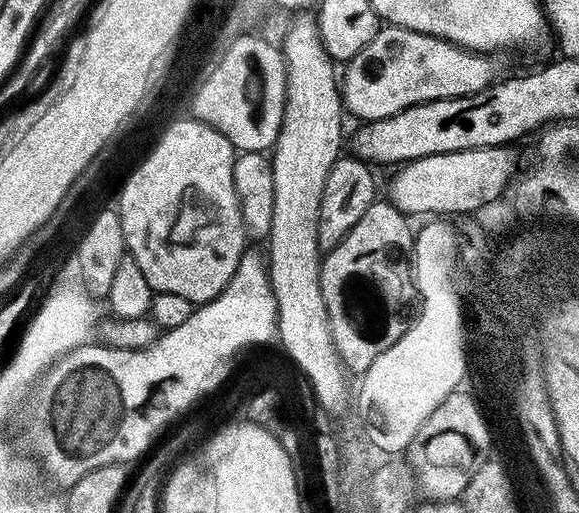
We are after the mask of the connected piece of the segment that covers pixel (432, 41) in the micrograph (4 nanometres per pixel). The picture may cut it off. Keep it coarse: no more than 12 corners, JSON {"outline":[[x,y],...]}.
{"outline":[[386,25],[345,62],[349,116],[479,93],[489,56]]}

